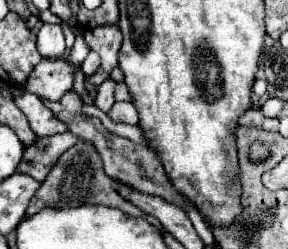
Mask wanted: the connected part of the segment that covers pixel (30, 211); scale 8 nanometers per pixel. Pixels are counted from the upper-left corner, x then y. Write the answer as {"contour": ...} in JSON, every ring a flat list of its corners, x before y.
{"contour":[[80,140,76,146,72,146,68,152,62,154,62,158,58,160,58,164,52,168,52,172,48,174,48,178,42,182,42,188,30,200,30,206,26,208,26,214,24,216,34,216,42,208,72,208,72,206,80,206,80,204,114,206,114,208,120,208,124,214,134,216,134,218,144,218,150,224,156,226,160,232,166,232,156,218,146,214,138,206,134,206,130,200,122,198,114,190,114,182,112,182,112,178,108,178,104,174,102,160,100,160,96,148,90,142,86,142,86,140]]}

